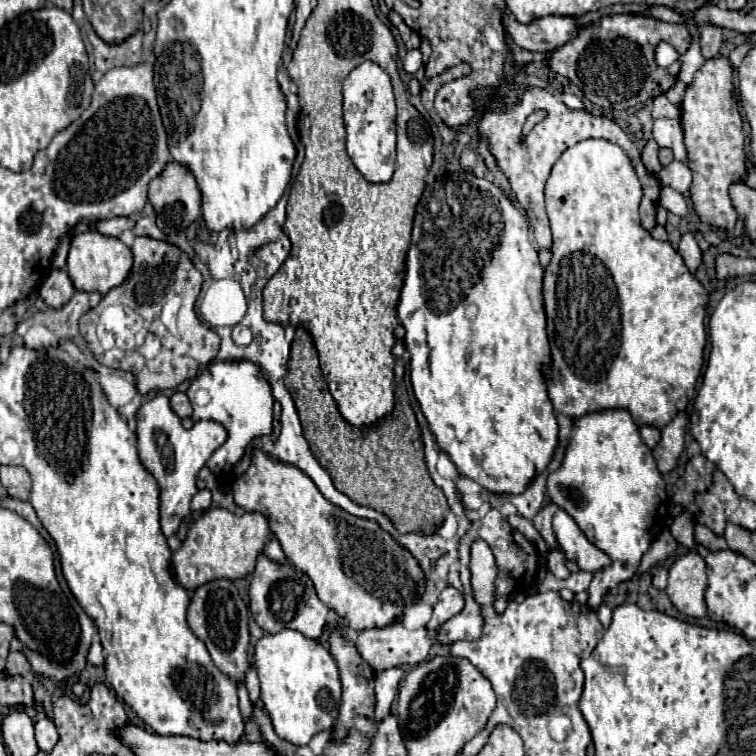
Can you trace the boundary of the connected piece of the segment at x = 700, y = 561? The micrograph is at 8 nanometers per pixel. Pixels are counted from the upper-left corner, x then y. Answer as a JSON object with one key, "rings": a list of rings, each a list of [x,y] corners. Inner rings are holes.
{"rings":[[[688,552],[680,556],[670,568],[666,594],[672,604],[692,618],[706,616],[706,562],[700,554]]]}

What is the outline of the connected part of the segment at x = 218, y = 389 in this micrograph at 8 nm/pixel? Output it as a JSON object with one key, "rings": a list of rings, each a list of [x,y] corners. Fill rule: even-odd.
{"rings":[[[238,360],[238,362],[212,362],[208,364],[198,378],[192,382],[192,386],[188,388],[188,398],[192,402],[194,414],[192,420],[214,420],[218,424],[222,424],[228,432],[226,444],[222,444],[206,462],[206,466],[210,468],[210,472],[216,476],[216,480],[220,484],[228,484],[234,476],[234,464],[240,462],[240,458],[246,452],[246,446],[258,438],[258,436],[266,436],[272,432],[272,406],[274,406],[274,398],[272,398],[272,390],[268,380],[264,378],[264,374],[260,372],[260,368],[254,362],[248,360]],[[198,390],[206,390],[210,394],[210,402],[206,406],[198,406],[194,396]]]}

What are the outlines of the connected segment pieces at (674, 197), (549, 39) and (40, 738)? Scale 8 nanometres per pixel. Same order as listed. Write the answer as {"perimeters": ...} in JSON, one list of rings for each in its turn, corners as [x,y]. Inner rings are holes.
{"perimeters":[[[[664,186],[662,188],[662,194],[660,194],[660,200],[658,200],[660,206],[664,206],[668,212],[672,214],[678,214],[678,216],[686,216],[686,200],[682,194],[678,194],[676,190]]],[[[504,16],[504,26],[506,26],[506,32],[514,38],[514,42],[520,48],[526,48],[530,52],[552,52],[558,46],[570,42],[570,38],[574,38],[574,34],[578,34],[578,20],[574,16],[546,16],[542,20],[530,22],[530,24],[520,24],[520,22]]],[[[46,716],[38,718],[38,722],[36,722],[36,742],[38,742],[38,746],[40,746],[42,752],[50,752],[56,746],[56,742],[58,742],[56,726]]]]}

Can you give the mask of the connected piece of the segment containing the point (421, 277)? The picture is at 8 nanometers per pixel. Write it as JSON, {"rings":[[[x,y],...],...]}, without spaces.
{"rings":[[[468,172],[462,174],[450,174],[444,180],[436,180],[434,188],[428,186],[420,198],[416,218],[414,218],[414,230],[412,230],[412,246],[408,250],[406,260],[406,280],[400,294],[398,304],[398,318],[402,326],[406,328],[404,344],[412,356],[410,360],[410,378],[414,394],[420,402],[422,414],[428,420],[428,426],[438,442],[440,452],[448,454],[450,460],[456,464],[458,472],[476,484],[480,484],[486,492],[492,494],[522,494],[526,486],[534,480],[536,474],[540,474],[552,460],[554,450],[558,446],[558,422],[552,408],[552,402],[548,398],[546,390],[546,378],[544,378],[544,364],[552,362],[550,354],[550,342],[546,334],[546,314],[544,314],[544,302],[542,302],[542,278],[544,268],[538,262],[538,250],[534,248],[530,234],[530,226],[522,210],[514,208],[514,204],[496,188],[492,182],[484,178],[476,178]]]}

